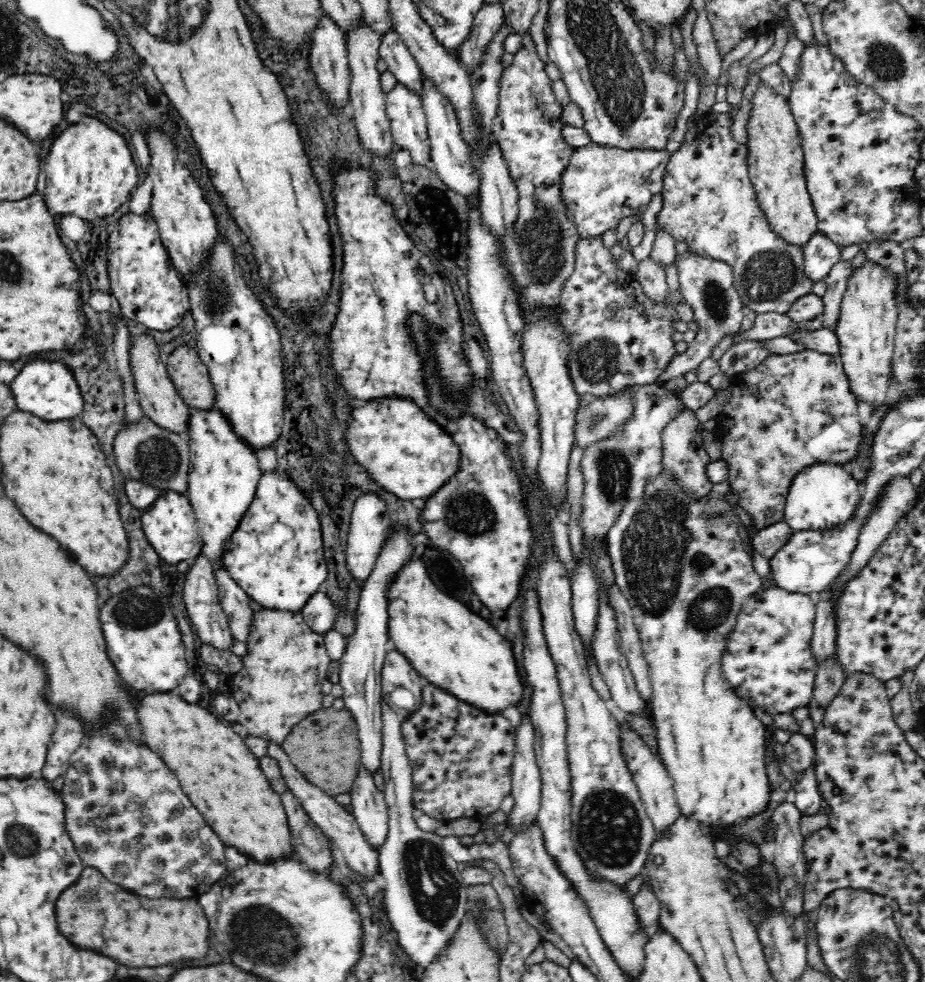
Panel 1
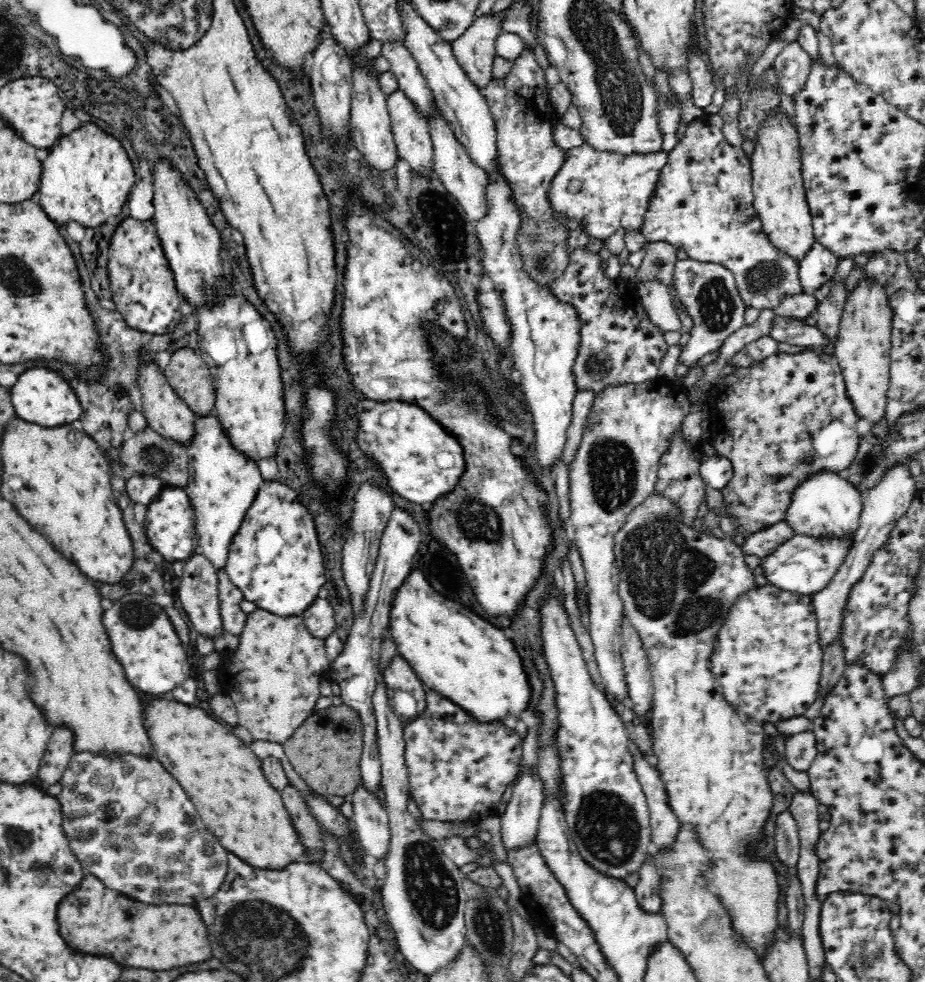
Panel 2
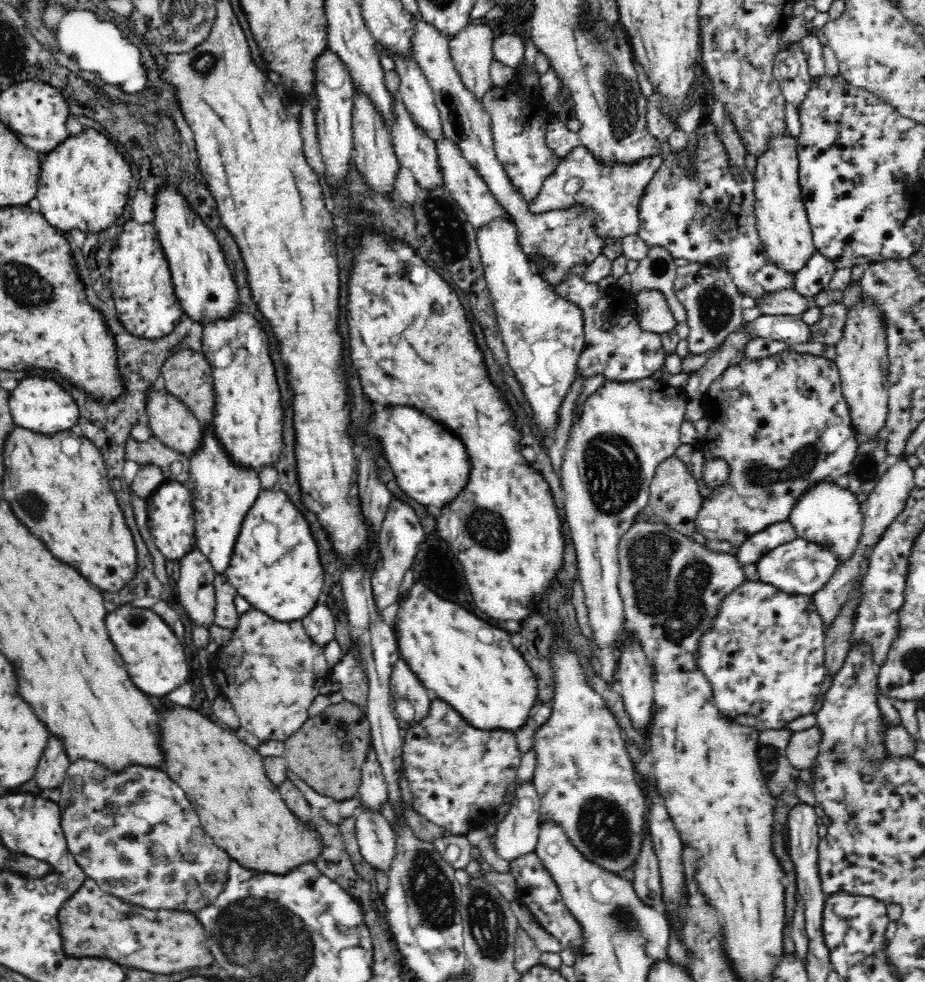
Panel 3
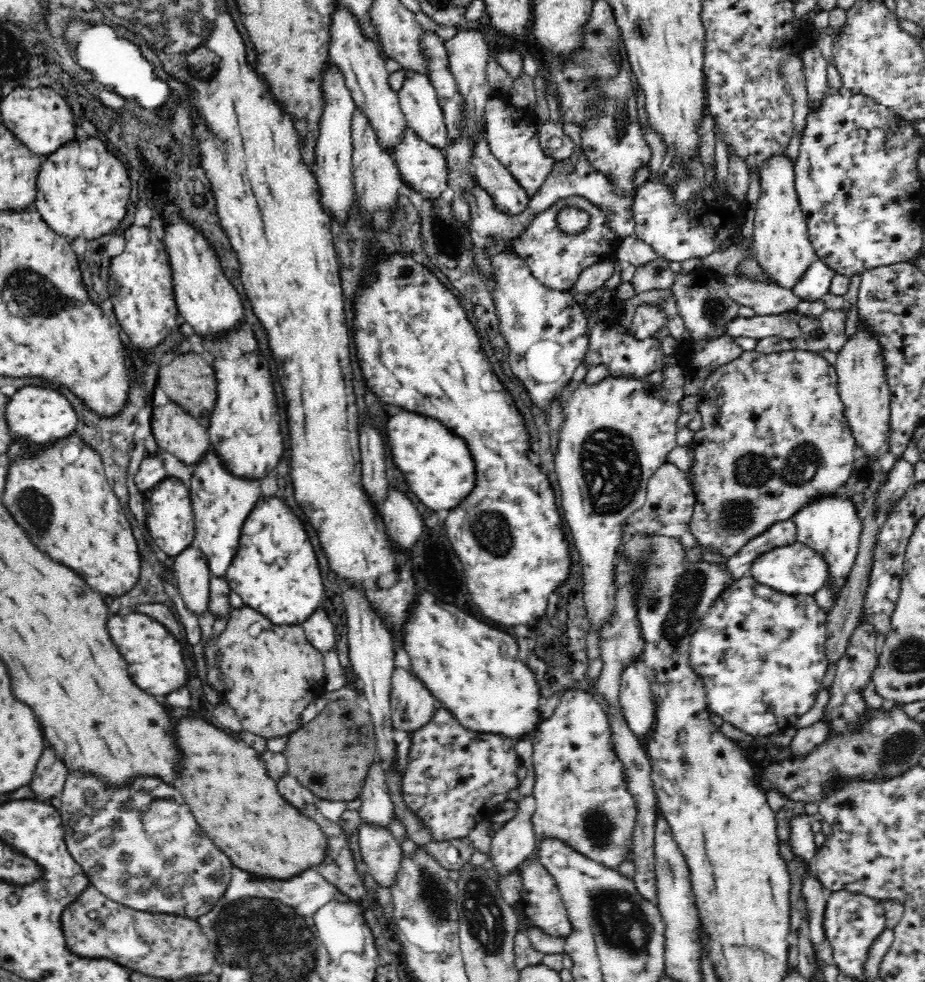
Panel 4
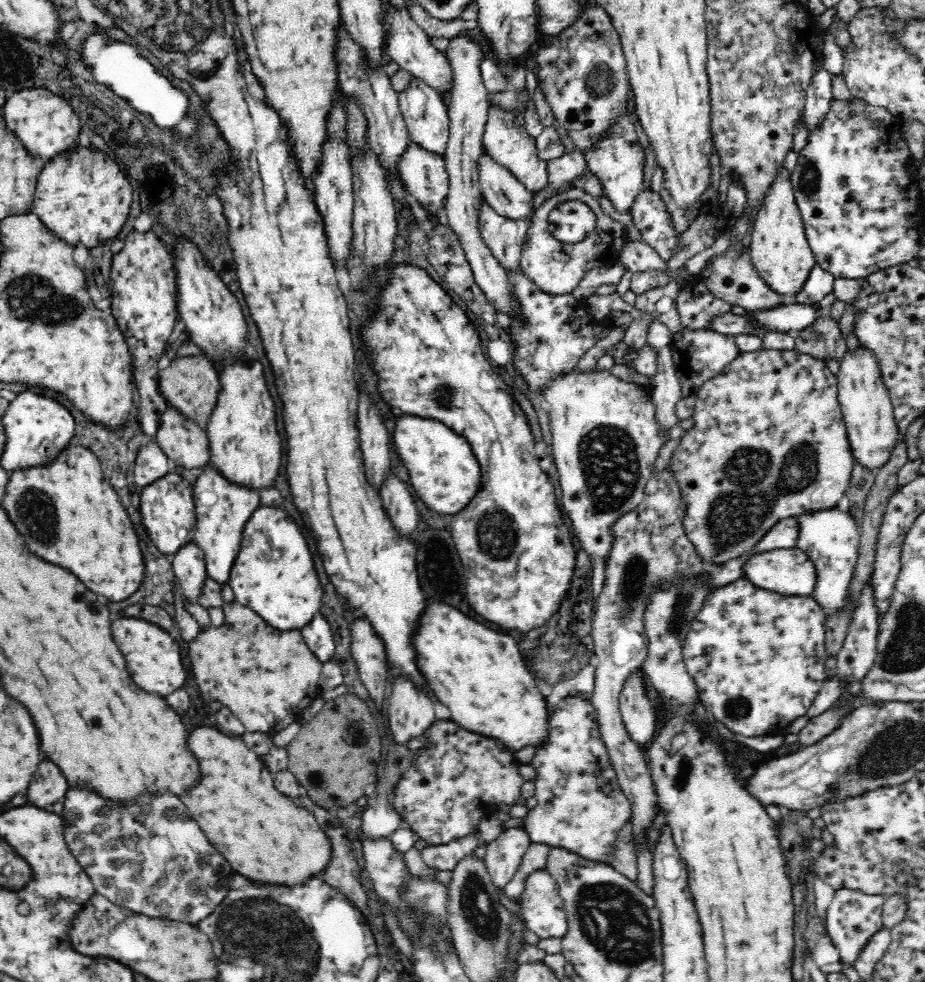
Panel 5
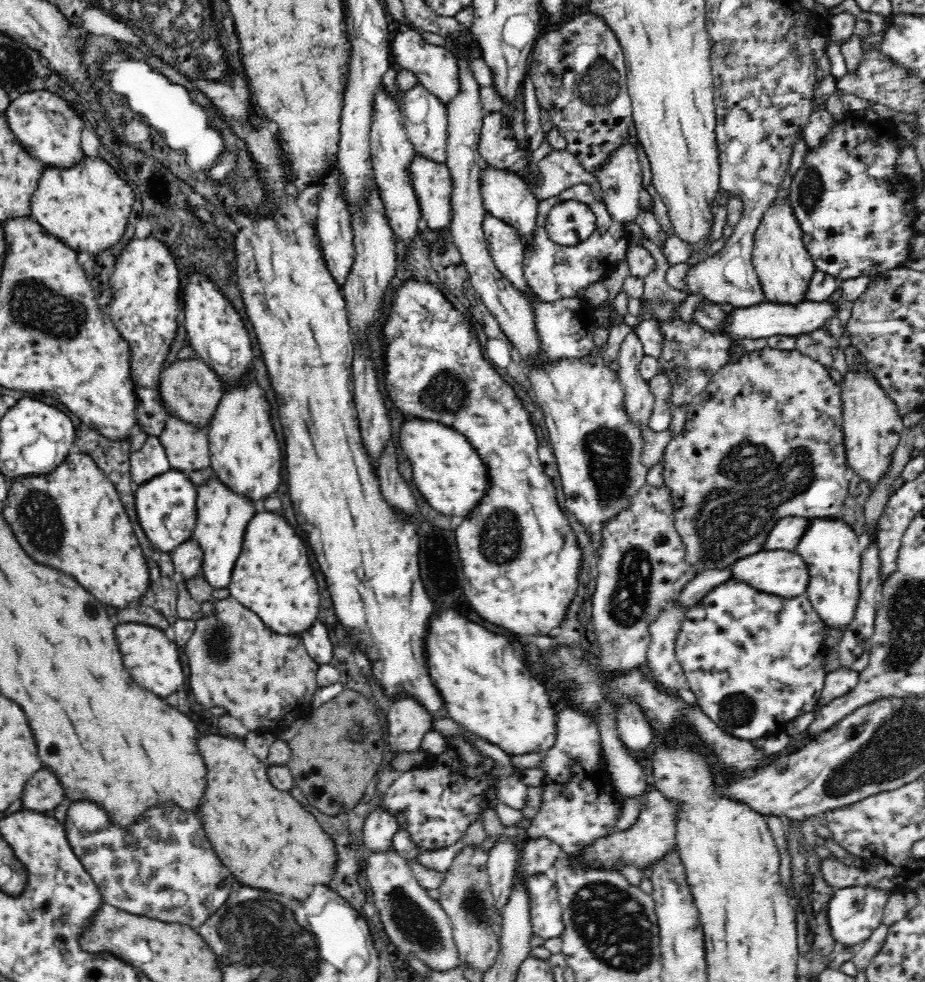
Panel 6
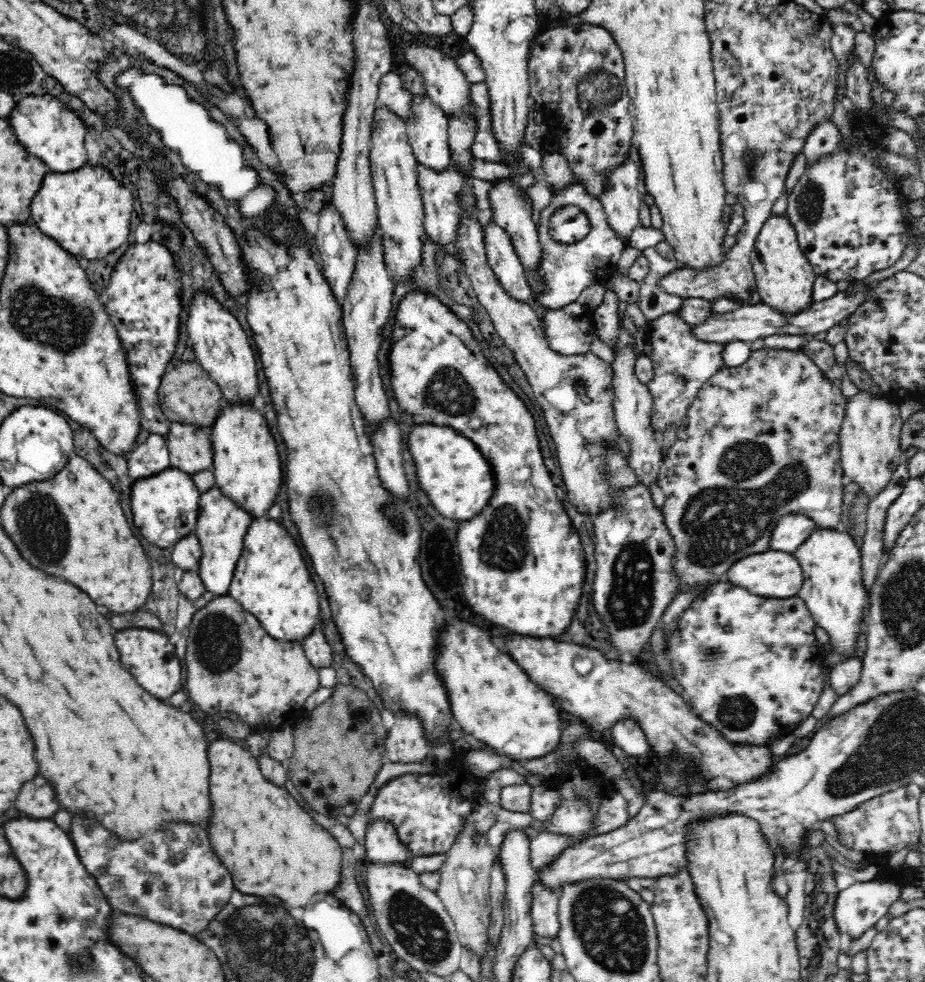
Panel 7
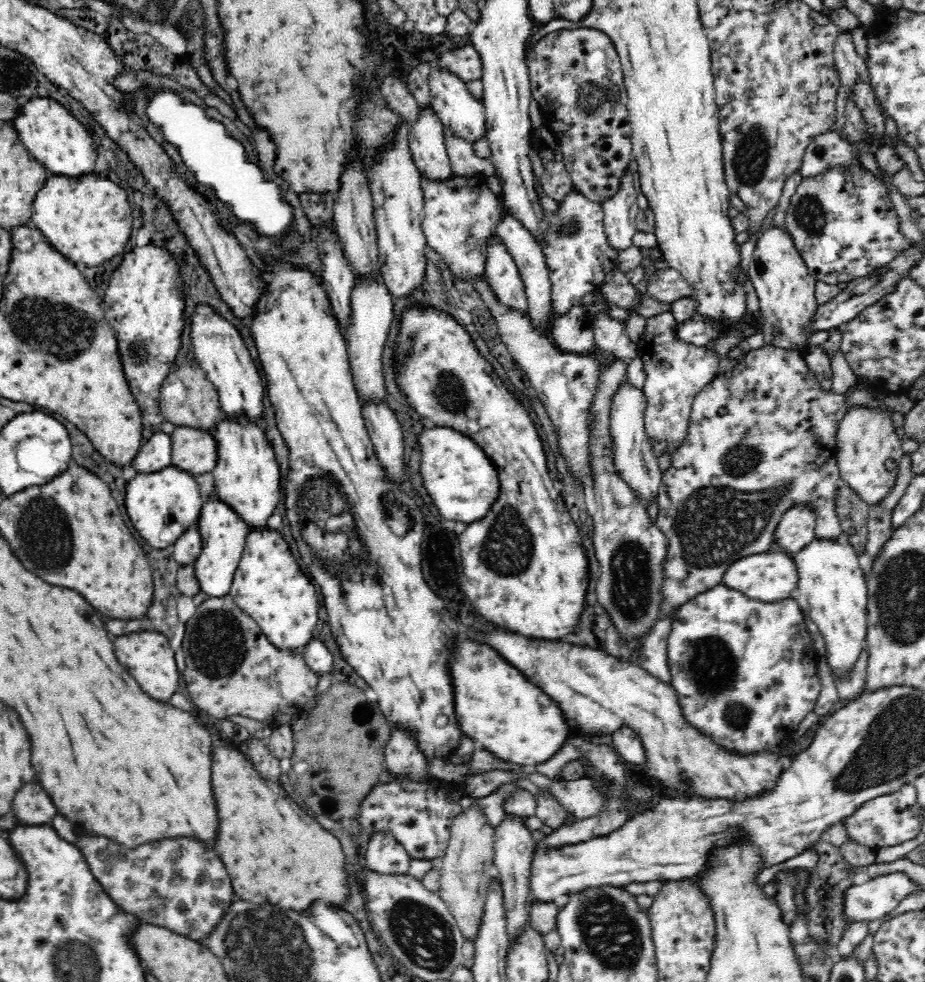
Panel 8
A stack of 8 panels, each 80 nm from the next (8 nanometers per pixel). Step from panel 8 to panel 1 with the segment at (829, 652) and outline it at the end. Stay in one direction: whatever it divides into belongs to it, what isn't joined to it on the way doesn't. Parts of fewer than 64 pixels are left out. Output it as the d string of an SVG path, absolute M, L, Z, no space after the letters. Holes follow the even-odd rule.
M812 463L793 478L783 520L794 532L827 531L847 523L853 517L859 502L859 483L844 466L835 463Z

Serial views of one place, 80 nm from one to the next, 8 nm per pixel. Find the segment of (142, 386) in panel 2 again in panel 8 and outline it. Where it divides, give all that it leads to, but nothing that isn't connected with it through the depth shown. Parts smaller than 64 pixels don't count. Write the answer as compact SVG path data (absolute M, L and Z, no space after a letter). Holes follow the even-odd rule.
M172 428L172 465L190 474L212 472L217 463L217 440L211 431Z

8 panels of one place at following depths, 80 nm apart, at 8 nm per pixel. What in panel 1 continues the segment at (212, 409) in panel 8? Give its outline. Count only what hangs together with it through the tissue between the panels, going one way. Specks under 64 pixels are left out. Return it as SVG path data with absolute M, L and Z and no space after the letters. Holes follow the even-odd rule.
M185 345L174 349L168 356L167 373L178 394L193 411L209 411L214 408L215 388L209 377L207 366L195 349Z

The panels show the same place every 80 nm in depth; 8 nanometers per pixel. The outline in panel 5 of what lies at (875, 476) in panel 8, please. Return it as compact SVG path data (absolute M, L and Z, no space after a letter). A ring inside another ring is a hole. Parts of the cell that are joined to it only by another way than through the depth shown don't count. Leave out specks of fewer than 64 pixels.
M860 348L854 354L847 352L840 364L837 387L839 392L837 397L855 462L860 463L868 471L876 472L889 461L901 432L897 428L891 395L883 383L879 363L870 350Z

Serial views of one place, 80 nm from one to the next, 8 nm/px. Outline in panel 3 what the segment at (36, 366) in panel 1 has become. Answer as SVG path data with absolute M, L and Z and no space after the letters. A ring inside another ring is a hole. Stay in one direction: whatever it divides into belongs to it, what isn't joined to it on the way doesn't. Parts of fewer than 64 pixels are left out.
M40 376L18 382L17 387L9 394L8 407L11 410L14 426L24 427L24 429L48 436L74 429L79 421L79 407L76 406L72 395L58 386L56 381L46 380Z

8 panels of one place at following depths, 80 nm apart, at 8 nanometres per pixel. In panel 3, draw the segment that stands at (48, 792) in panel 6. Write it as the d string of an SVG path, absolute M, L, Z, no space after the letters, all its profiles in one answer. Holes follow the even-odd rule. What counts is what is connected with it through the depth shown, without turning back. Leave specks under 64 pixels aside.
M50 738L48 746L44 750L44 758L40 760L40 766L36 768L36 783L44 792L51 789L60 789L61 782L65 778L65 772L70 761L64 752L64 746L58 738Z

